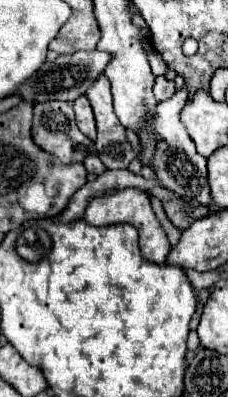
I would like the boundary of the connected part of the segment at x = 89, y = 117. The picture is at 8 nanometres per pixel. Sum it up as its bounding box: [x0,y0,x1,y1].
[72,95,96,141]

